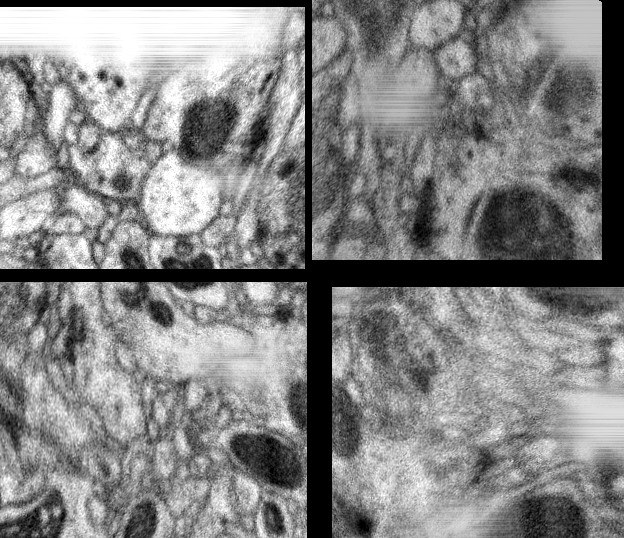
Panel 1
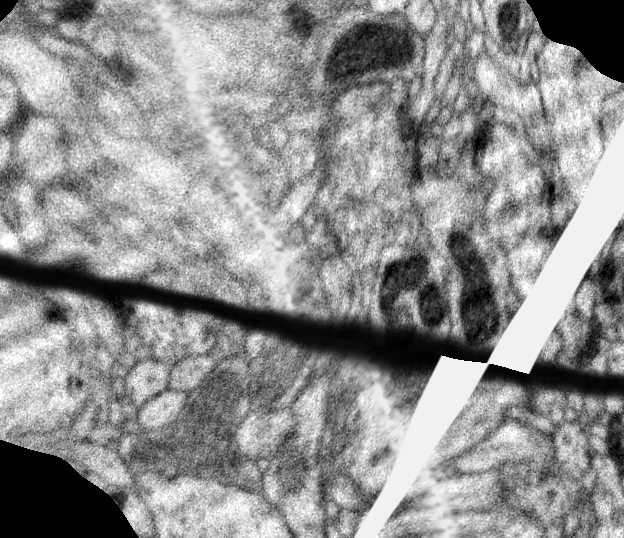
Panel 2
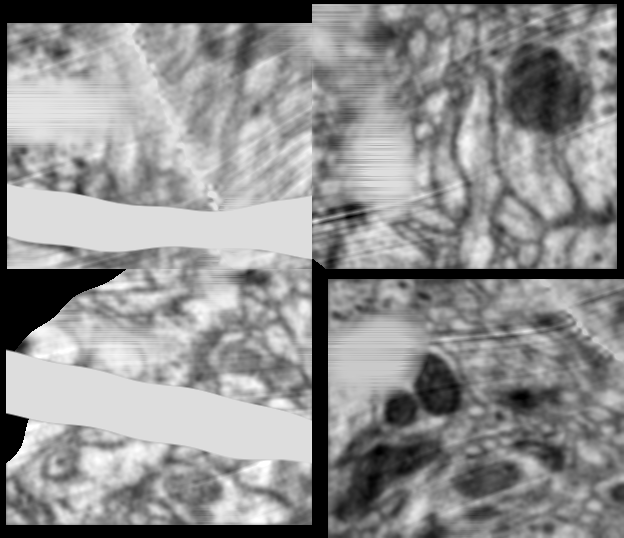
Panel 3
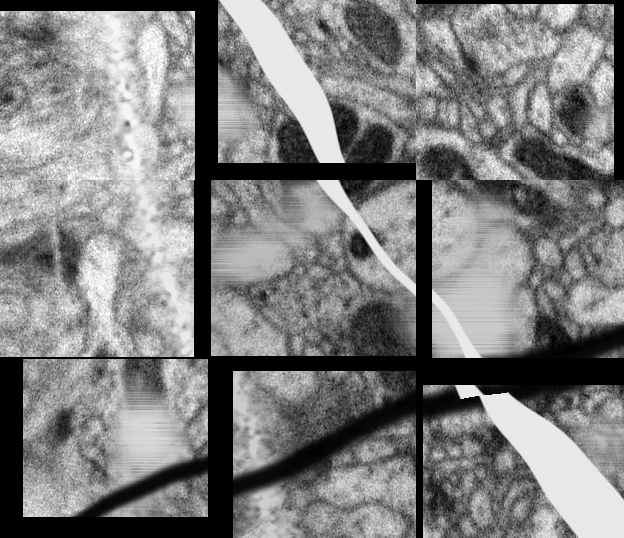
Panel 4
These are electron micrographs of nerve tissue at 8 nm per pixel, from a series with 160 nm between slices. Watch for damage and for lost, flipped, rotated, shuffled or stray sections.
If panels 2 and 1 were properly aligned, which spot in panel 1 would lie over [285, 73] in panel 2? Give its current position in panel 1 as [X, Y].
[364, 472]

